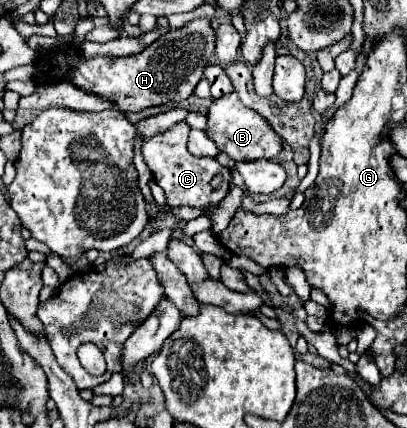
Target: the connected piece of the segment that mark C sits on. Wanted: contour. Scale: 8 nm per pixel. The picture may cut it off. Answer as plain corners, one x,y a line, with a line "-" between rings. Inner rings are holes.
180,122
168,132
162,132
152,138
144,138
142,142
142,156
148,164
150,172
154,174
156,184
166,192
168,206
192,206
192,208
206,208
208,204
218,204
226,194
230,186
230,170
220,166
214,158
196,158
186,150
190,126
186,122
-
222,176
222,184
218,190
212,188
212,178

